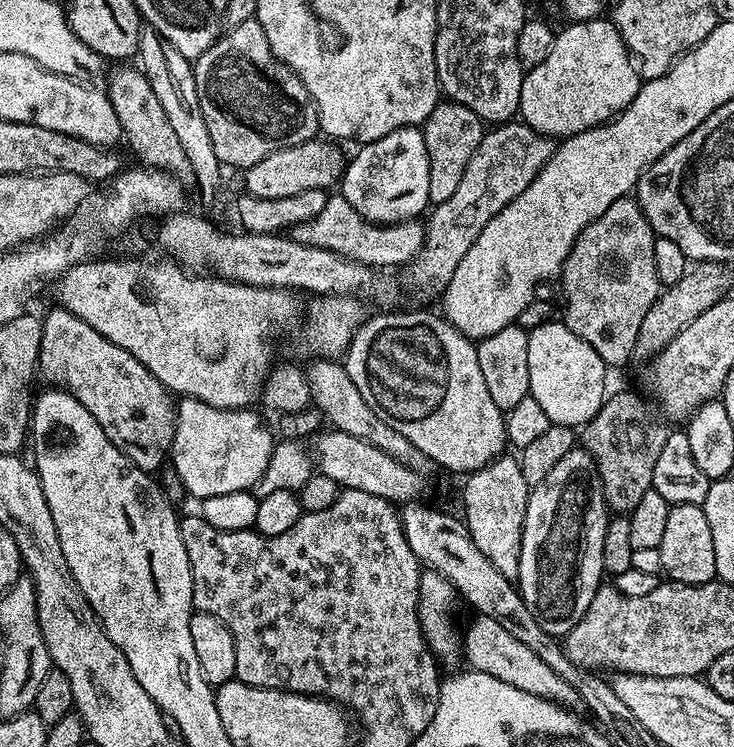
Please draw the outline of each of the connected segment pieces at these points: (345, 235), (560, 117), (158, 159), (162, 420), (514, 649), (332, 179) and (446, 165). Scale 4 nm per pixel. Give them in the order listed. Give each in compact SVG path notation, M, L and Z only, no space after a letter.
M332 194L320 213L290 229L290 236L306 246L318 246L347 260L356 260L368 268L384 270L396 268L399 264L400 267L406 266L415 258L418 250L422 250L424 224L419 219L403 220L397 224L375 224L362 218L362 214L358 214L358 210L354 210L344 196Z
M597 18L572 22L567 26L569 28L556 32L554 46L550 46L550 54L546 54L543 62L525 71L521 88L519 119L535 132L553 138L577 136L579 132L607 124L628 107L642 83L637 65L630 59L628 47L624 45L624 39L611 19Z
M120 66L108 80L106 91L108 100L114 106L114 114L118 114L123 143L137 156L139 163L145 168L163 170L169 174L181 174L189 171L186 150L182 150L182 142L178 142L170 122L166 122L166 110L162 110L162 102L150 90L150 82L146 82L143 72L136 66Z
M59 306L53 309L42 320L38 372L49 380L49 385L63 388L74 398L78 398L78 402L82 402L82 406L86 406L86 410L94 414L98 426L106 430L106 438L110 438L110 442L114 442L114 446L118 446L118 450L122 450L126 458L130 458L130 462L149 474L155 473L155 468L163 469L172 447L172 439L176 436L176 404L173 393L164 388L162 382L158 382L158 378L154 378L154 374L150 374L150 370L146 370L146 366L138 362L138 358L134 358L134 354L102 338L102 334L98 334L94 326L86 326L86 322L78 318L78 314L70 314L70 310Z
M482 615L475 617L476 621L462 632L462 656L466 661L467 667L473 672L490 674L498 678L498 682L506 682L506 686L514 686L518 690L526 690L526 694L534 694L543 700L553 700L554 703L561 706L575 705L578 700L577 688L570 682L558 678L530 646L525 646L523 642L518 642L514 634L509 634L503 626L498 626L494 618L486 618Z
M328 138L307 140L282 150L274 150L246 169L243 191L254 198L290 198L290 194L302 194L302 190L328 190L339 185L346 167L346 156Z
M441 102L436 104L431 114L424 119L422 131L426 142L426 154L430 162L428 203L435 206L446 202L446 198L451 198L455 188L460 185L462 173L466 171L470 158L474 158L474 150L478 150L486 134L486 124L466 105Z

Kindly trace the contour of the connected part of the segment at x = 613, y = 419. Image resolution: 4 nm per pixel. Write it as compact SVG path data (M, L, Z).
M616 392L605 399L592 421L583 425L582 447L598 466L604 500L613 513L631 512L634 506L638 506L642 494L652 491L654 466L658 463L658 453L662 446L666 446L669 433L661 417L653 412L634 393Z

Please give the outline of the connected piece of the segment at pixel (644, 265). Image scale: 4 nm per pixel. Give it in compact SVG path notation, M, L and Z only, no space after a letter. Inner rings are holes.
M627 195L578 234L566 258L562 277L564 292L568 295L568 313L562 316L563 323L578 334L582 342L594 346L605 365L632 360L642 318L646 318L646 310L650 310L662 291L654 270L656 238L646 214L642 214L640 203Z

